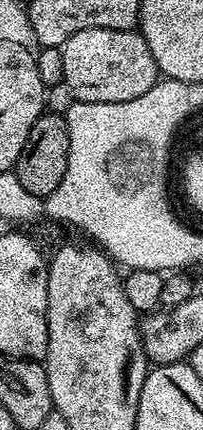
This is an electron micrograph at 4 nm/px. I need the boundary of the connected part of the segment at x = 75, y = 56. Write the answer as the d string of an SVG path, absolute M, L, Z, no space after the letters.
M84 29L63 43L61 49L64 57L62 78L79 103L136 101L136 97L144 97L160 78L152 49L148 49L148 41L144 41L138 29Z

